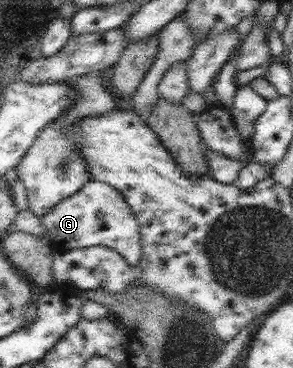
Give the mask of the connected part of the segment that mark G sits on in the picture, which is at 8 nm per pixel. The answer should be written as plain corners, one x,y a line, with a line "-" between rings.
105,181
86,182
81,190
51,207
40,221
47,239
51,242
53,253
65,254
85,247
108,247
130,266
137,266
143,256
139,224
131,207
125,202
121,192

